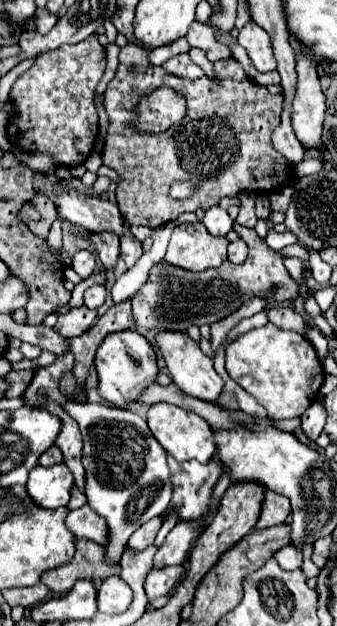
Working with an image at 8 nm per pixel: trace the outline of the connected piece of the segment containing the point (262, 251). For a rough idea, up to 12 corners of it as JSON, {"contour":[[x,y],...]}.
{"contour":[[234,224],[250,252],[188,272],[152,268],[132,298],[136,326],[212,324],[260,296],[298,298],[284,254]]}

